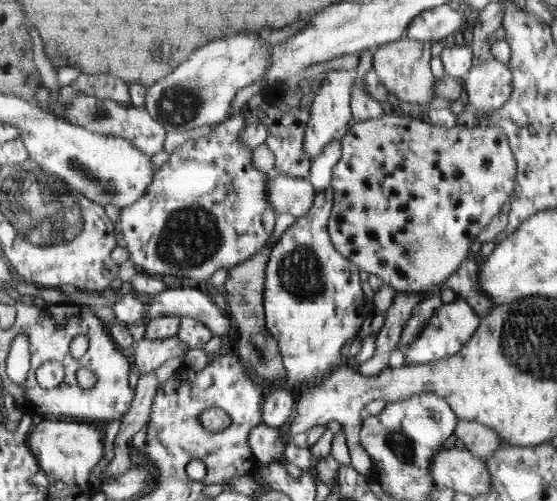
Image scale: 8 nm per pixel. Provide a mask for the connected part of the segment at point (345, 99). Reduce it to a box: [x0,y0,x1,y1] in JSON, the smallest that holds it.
[305,69,355,160]

